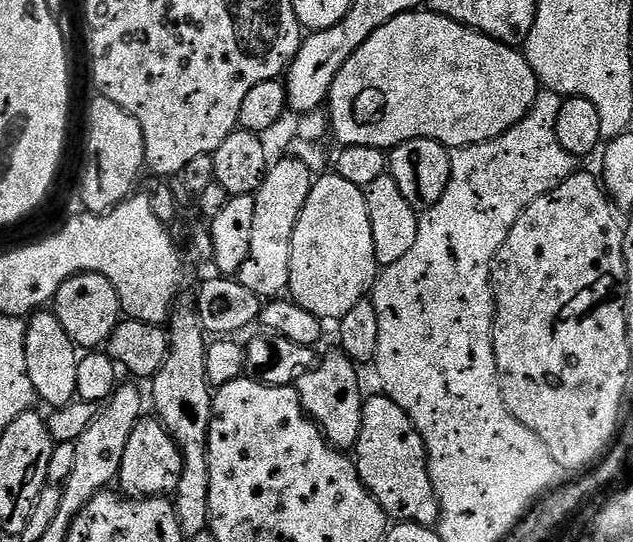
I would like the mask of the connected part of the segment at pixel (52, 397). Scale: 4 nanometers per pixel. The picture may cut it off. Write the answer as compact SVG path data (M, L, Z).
M41 309L27 320L26 373L30 373L30 385L34 385L37 400L49 403L49 408L64 407L76 399L78 385L78 348L70 341L62 321L51 310Z

